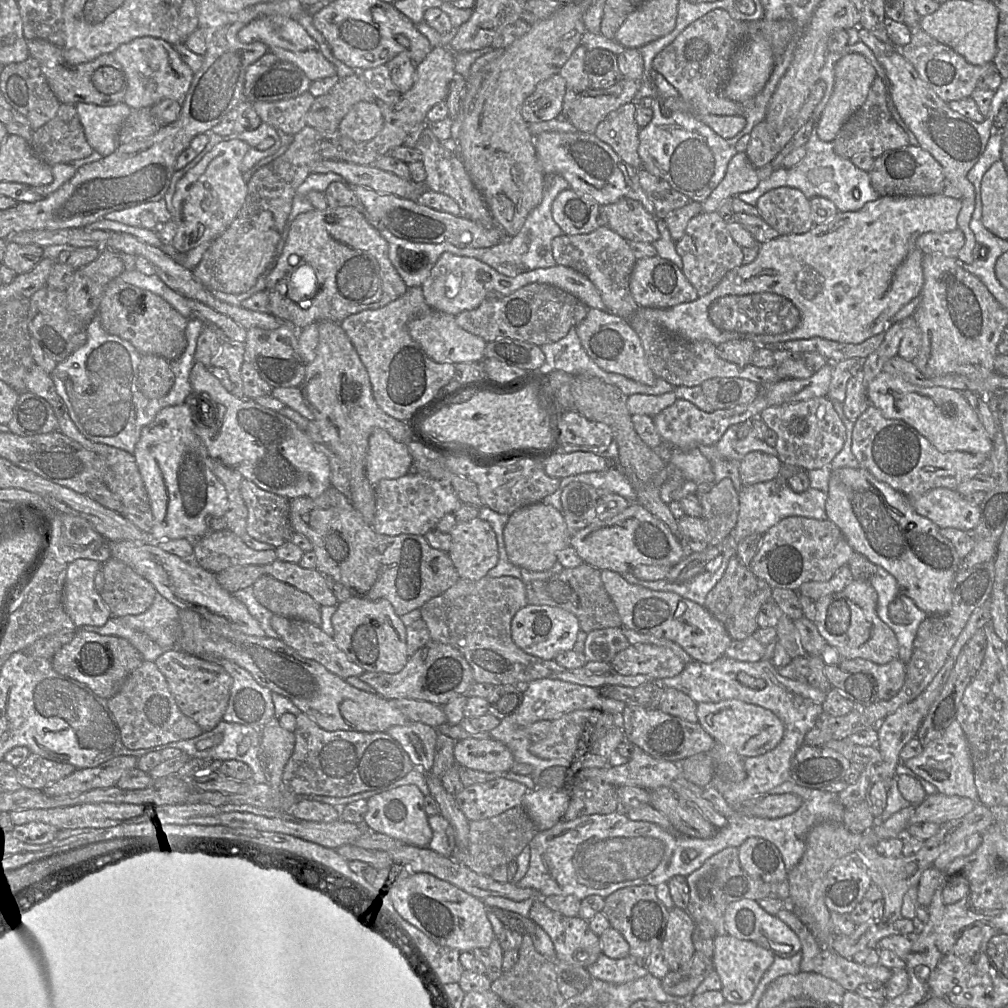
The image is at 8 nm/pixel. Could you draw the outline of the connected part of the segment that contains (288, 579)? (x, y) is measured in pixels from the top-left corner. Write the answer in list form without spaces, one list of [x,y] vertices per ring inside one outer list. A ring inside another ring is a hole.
[[[278,559],[260,566],[263,568],[264,575],[269,575],[307,593],[321,606],[338,604],[337,598],[326,584],[325,576],[315,568],[302,568],[298,563]]]

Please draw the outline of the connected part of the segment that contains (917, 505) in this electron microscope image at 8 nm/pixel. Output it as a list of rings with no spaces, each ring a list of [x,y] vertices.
[[[940,487],[910,498],[915,511],[940,529],[974,530],[980,519],[980,505],[967,502],[956,490]]]

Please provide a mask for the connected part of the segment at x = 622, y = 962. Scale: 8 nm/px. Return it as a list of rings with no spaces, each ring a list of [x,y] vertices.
[[[603,953],[587,969],[593,978],[615,984],[630,982],[649,973],[646,966],[630,955],[622,959],[612,959]]]

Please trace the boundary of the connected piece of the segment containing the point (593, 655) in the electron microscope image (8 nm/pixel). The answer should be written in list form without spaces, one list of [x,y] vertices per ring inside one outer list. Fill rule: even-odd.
[[[603,628],[587,633],[583,654],[587,662],[606,662],[609,663],[622,650],[630,646],[629,641],[623,634],[621,628]]]

